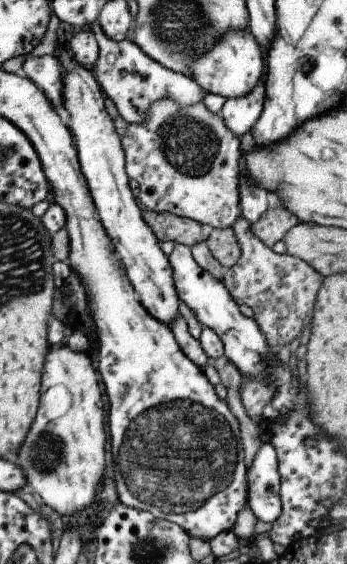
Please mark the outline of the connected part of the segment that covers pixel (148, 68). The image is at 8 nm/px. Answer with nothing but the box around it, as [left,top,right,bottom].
[90,22,207,125]

